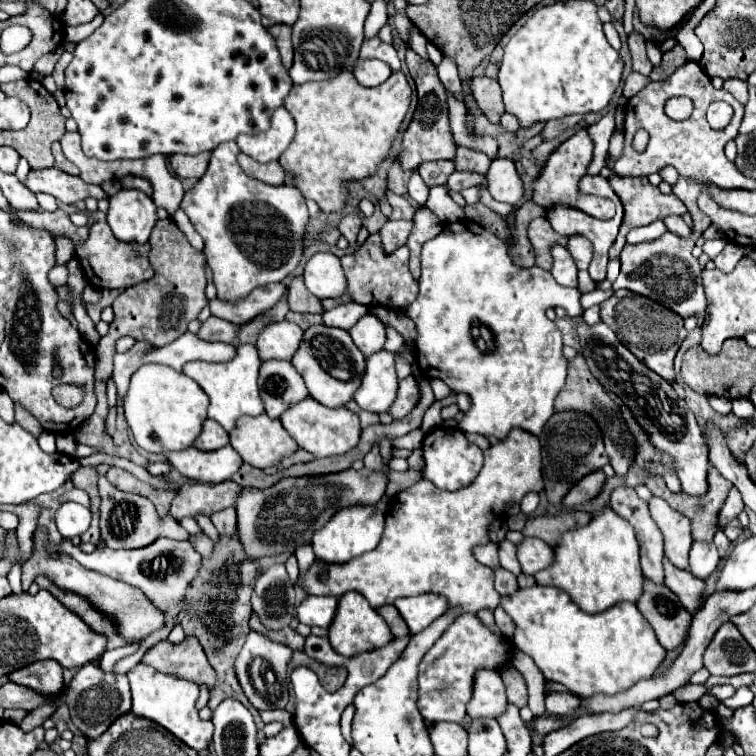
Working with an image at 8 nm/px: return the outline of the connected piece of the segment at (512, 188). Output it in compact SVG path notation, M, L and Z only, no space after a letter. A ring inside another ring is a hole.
M495 158L485 178L487 178L487 190L495 200L513 206L523 198L523 182L511 158Z

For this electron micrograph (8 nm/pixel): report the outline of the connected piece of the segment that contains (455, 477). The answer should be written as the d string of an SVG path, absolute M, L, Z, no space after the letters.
M439 426L425 434L421 450L423 450L423 460L425 460L423 478L433 482L441 490L459 490L471 484L483 466L483 450L477 444L469 442L461 430L449 430L449 428Z

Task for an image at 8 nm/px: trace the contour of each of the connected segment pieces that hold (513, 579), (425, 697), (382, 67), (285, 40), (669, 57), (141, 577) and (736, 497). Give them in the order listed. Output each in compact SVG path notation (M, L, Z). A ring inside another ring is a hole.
M497 570L495 572L495 588L501 596L513 596L517 590L519 590L519 584L517 584L517 576L513 576L511 572L507 570Z
M461 614L447 630L445 636L457 636L451 648L433 660L425 672L419 674L419 700L417 706L421 716L435 722L457 722L463 724L467 702L473 696L473 682L479 670L499 670L513 660L513 646L505 636L497 636L485 626L477 614Z
M365 60L355 66L353 74L361 86L373 88L383 84L391 76L391 68L381 60Z
M275 24L269 28L269 32L275 36L277 40L277 48L281 52L283 58L283 66L289 70L293 64L293 46L291 46L291 26L285 24Z
M675 44L675 48L663 52L663 60L657 68L653 68L653 72L649 74L651 80L665 80L669 78L679 66L683 66L687 62L687 54L685 48L681 44Z
M157 538L153 544L143 546L143 548L135 548L135 550L103 548L103 550L95 550L93 554L85 554L85 552L81 552L81 548L77 548L69 540L65 540L63 546L59 548L59 552L73 556L87 570L93 570L93 572L111 576L115 580L121 580L125 584L141 588L155 606L159 606L161 610L167 612L169 618L179 616L181 604L185 602L185 596L187 596L187 588L197 578L199 568L201 568L201 556L189 540L177 542L171 538ZM167 560L173 560L173 564L169 566Z
M731 488L729 492L729 498L727 502L723 504L719 516L717 516L717 528L725 528L731 520L735 520L739 516L739 512L743 510L743 500L741 500L741 494L737 492L737 488Z

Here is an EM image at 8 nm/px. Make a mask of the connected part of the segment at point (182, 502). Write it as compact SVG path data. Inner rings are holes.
M225 480L219 484L187 482L179 488L175 500L171 502L169 514L175 520L183 520L187 516L195 518L197 514L211 516L219 510L235 506L241 490L243 490L243 486L239 486L233 480Z

